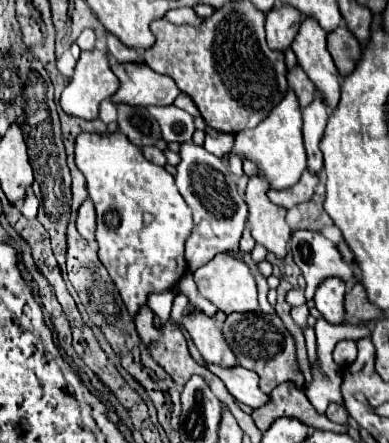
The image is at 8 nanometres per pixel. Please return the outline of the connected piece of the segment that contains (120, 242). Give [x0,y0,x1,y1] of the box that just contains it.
[75,131,193,319]

